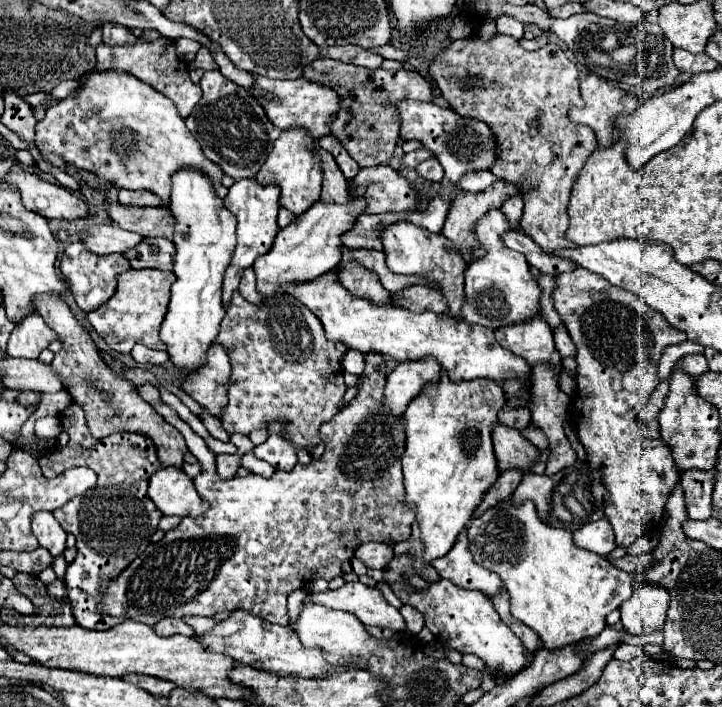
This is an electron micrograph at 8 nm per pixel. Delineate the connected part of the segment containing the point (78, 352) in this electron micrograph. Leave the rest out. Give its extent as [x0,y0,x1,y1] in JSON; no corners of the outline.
[37,295,187,467]

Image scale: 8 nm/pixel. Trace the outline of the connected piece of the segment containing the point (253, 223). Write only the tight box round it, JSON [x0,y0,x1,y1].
[223,179,279,309]

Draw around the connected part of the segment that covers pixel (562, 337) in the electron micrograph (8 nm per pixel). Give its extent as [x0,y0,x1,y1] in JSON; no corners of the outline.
[553,325,577,357]

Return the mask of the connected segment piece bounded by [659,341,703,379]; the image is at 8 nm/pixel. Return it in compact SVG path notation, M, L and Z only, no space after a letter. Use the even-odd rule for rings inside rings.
M685 341L681 345L671 345L663 351L663 357L661 357L661 365L659 365L659 379L665 379L671 371L673 371L673 365L679 361L679 357L683 355L689 355L689 353L703 353L703 347L693 343L693 341Z

